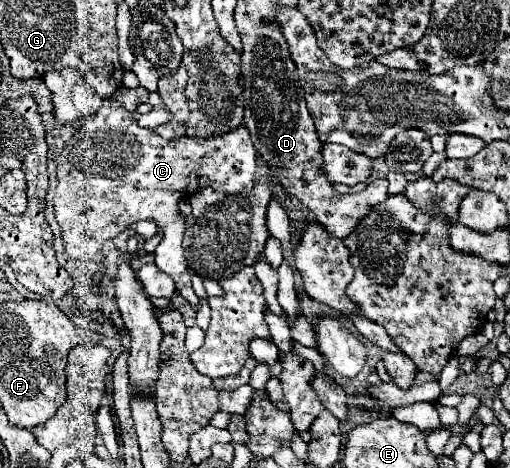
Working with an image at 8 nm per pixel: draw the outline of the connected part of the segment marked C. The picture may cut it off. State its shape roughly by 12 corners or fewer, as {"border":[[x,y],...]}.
{"border":[[118,101],[76,123],[56,165],[68,253],[138,219],[198,311],[180,199],[250,193],[246,127],[162,139]]}

